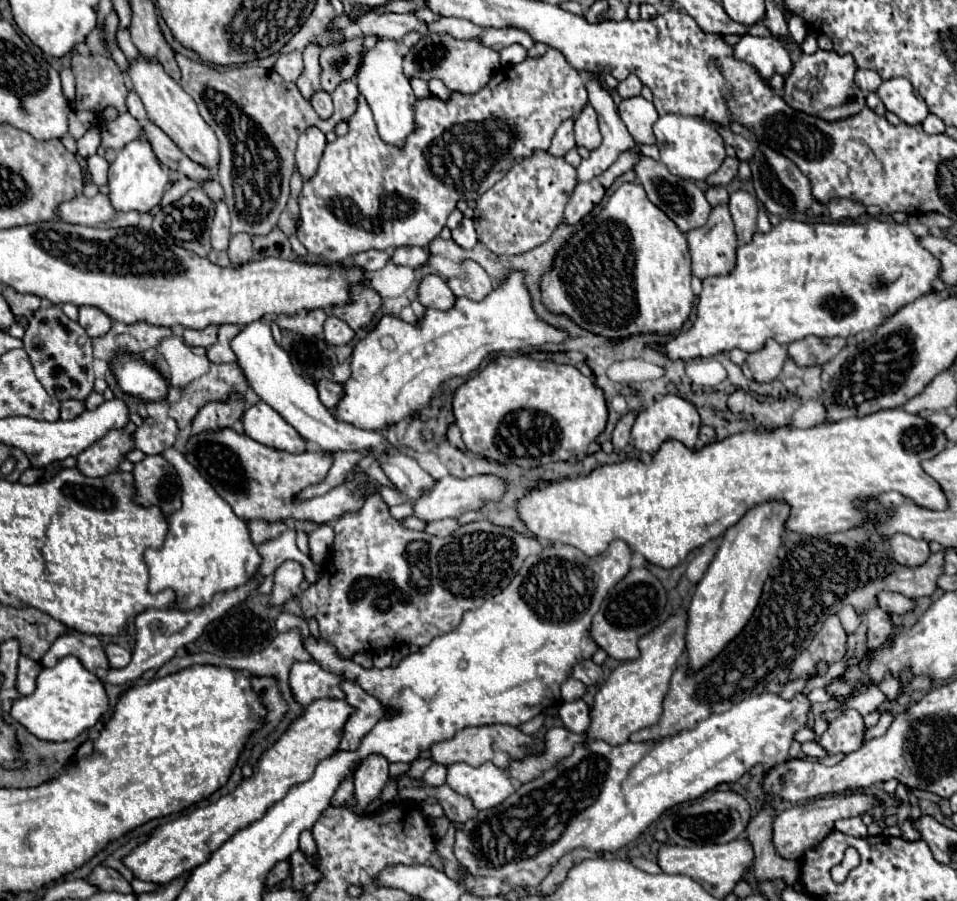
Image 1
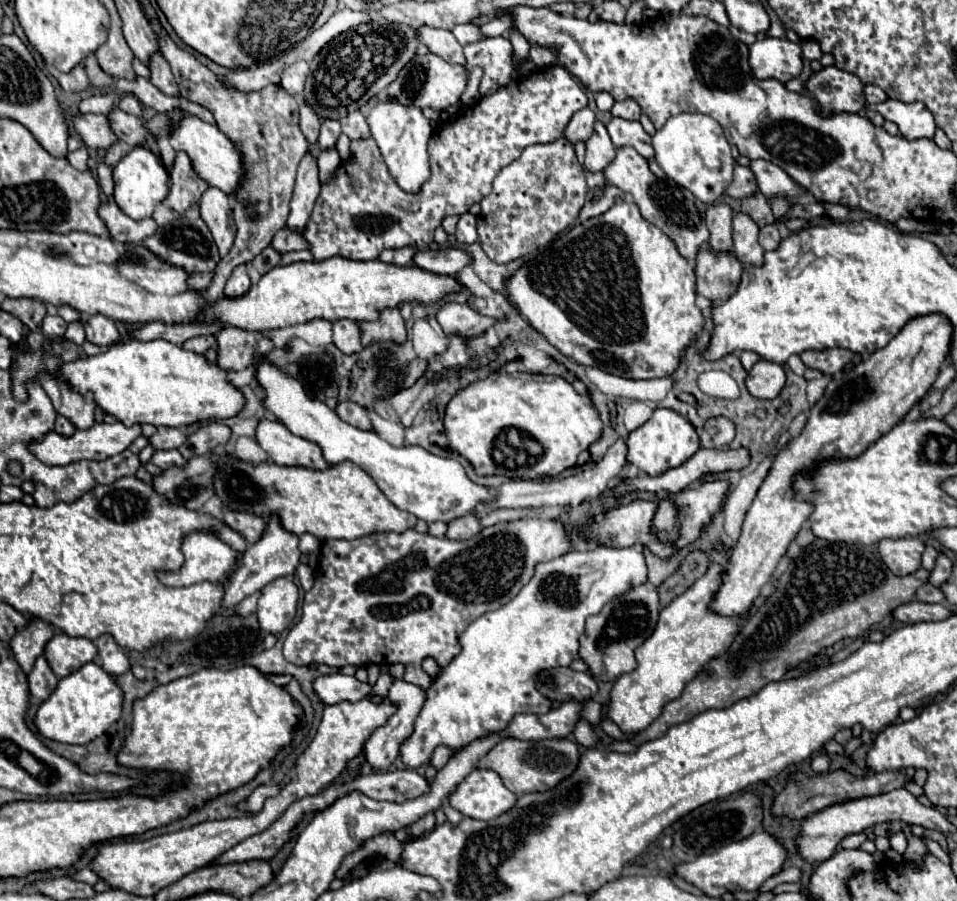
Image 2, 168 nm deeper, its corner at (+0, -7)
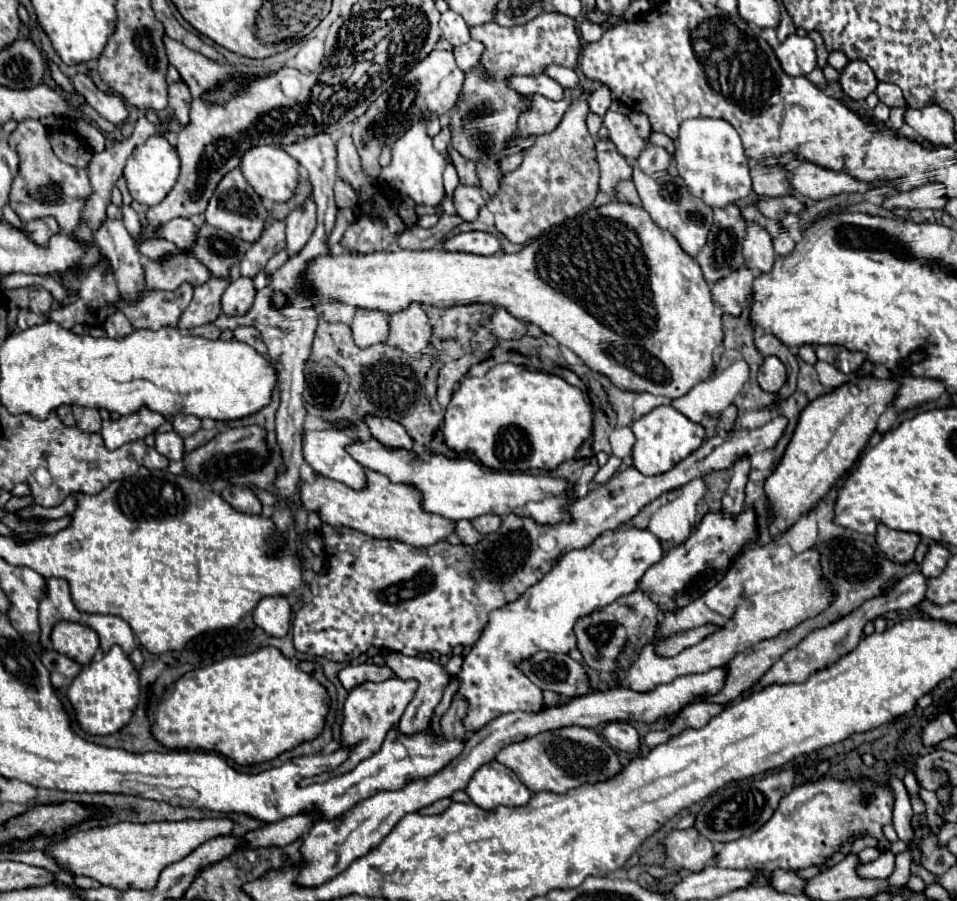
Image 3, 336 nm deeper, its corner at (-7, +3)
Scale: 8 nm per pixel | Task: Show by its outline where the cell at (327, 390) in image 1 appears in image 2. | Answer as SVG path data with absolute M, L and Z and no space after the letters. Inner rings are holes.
M338 401L336 415L342 421L346 421L358 429L370 429L370 419L368 419L366 411L360 405L356 405L354 401Z

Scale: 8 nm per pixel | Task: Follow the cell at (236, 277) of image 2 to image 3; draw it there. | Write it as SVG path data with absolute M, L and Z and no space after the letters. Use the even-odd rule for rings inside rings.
M237 277L231 281L221 297L221 311L225 315L243 315L251 309L255 299L255 287L251 279Z

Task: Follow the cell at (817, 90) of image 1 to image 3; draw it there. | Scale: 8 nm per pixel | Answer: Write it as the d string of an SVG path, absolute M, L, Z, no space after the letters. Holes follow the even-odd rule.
M849 61L849 65L841 71L839 83L847 97L851 97L853 101L859 101L871 95L877 89L879 81L873 69L865 61Z

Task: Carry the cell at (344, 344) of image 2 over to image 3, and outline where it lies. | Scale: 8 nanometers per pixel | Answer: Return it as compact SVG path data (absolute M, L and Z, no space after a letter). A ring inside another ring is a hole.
M359 309L349 327L359 347L371 347L375 343L383 343L389 335L389 313Z

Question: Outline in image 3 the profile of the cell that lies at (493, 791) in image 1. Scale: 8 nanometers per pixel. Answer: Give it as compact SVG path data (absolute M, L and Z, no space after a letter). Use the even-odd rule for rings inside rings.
M497 761L481 767L465 791L471 801L485 811L495 811L499 805L523 807L531 799L531 791L519 781L519 777Z

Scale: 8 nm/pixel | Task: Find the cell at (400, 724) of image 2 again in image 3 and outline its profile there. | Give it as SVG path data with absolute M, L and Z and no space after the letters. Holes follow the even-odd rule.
M391 653L391 655L385 657L385 663L389 667L393 667L393 671L397 673L397 677L401 677L401 679L417 679L419 681L419 689L415 691L415 697L407 705L403 717L399 719L399 731L401 733L421 731L421 727L425 727L425 723L431 719L433 709L439 705L439 701L443 697L443 691L445 691L445 687L451 681L451 675L445 671L443 665L433 663L433 661L425 659L425 657L407 657L407 655L401 655L401 653Z

